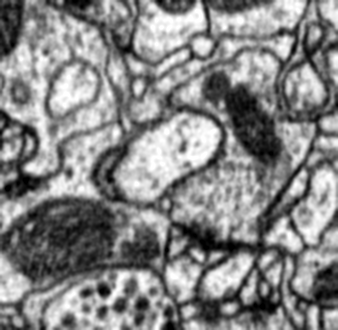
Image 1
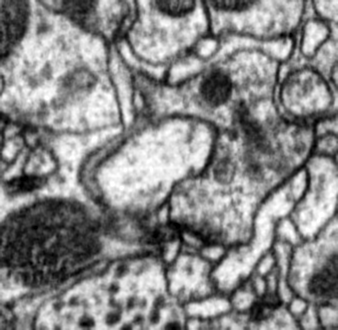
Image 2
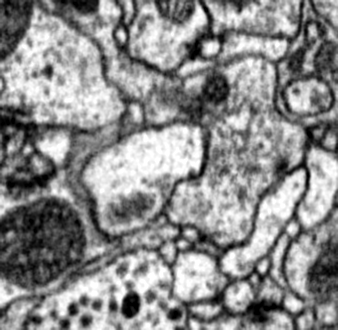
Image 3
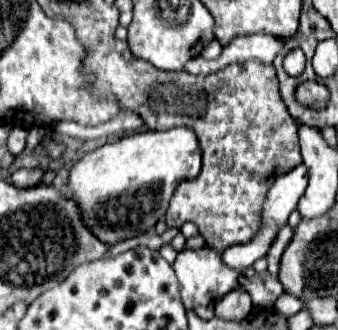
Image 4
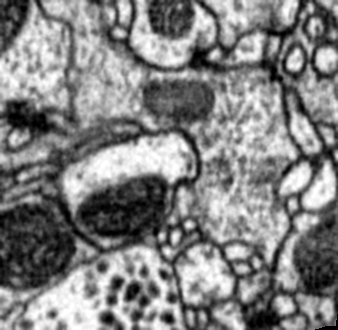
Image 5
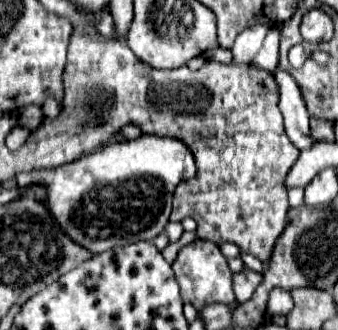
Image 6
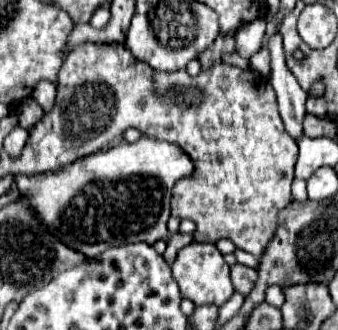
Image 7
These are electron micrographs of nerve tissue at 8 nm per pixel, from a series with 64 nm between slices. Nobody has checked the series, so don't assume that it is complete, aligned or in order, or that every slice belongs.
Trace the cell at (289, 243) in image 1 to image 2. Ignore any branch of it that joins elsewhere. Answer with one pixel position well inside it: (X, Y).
(286, 231)

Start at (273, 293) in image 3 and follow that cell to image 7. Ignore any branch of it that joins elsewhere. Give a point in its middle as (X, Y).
(244, 278)

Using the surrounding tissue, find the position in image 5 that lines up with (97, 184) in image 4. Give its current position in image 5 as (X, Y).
(97, 184)

